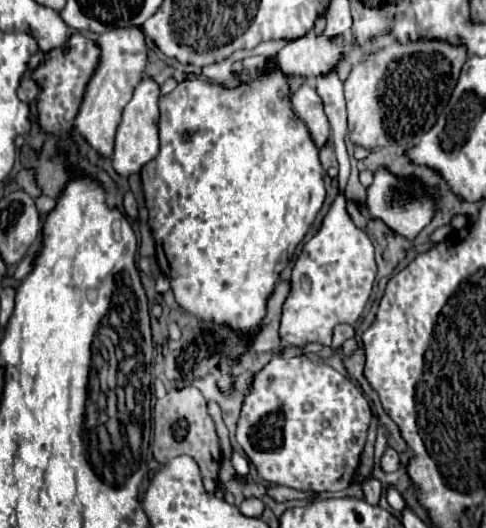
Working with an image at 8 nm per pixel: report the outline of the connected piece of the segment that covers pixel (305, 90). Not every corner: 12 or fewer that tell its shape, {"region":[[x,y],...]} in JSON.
{"region":[[314,87],[292,95],[292,109],[318,151],[328,141],[328,119]]}

